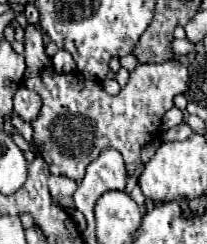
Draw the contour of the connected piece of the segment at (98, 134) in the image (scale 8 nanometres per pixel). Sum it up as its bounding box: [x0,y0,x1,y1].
[25,24,187,184]

